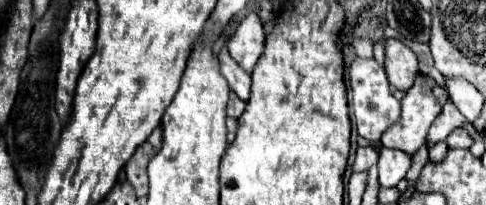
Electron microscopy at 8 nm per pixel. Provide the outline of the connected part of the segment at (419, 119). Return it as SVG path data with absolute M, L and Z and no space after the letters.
M418 74L414 86L400 100L400 106L402 106L400 120L396 124L392 124L390 128L386 128L386 132L382 134L382 146L384 148L398 148L398 150L402 150L406 154L414 154L426 142L428 128L432 126L434 118L440 114L438 104L442 107L447 100L447 93L440 87L440 84L434 82L434 78L424 76L424 74Z

